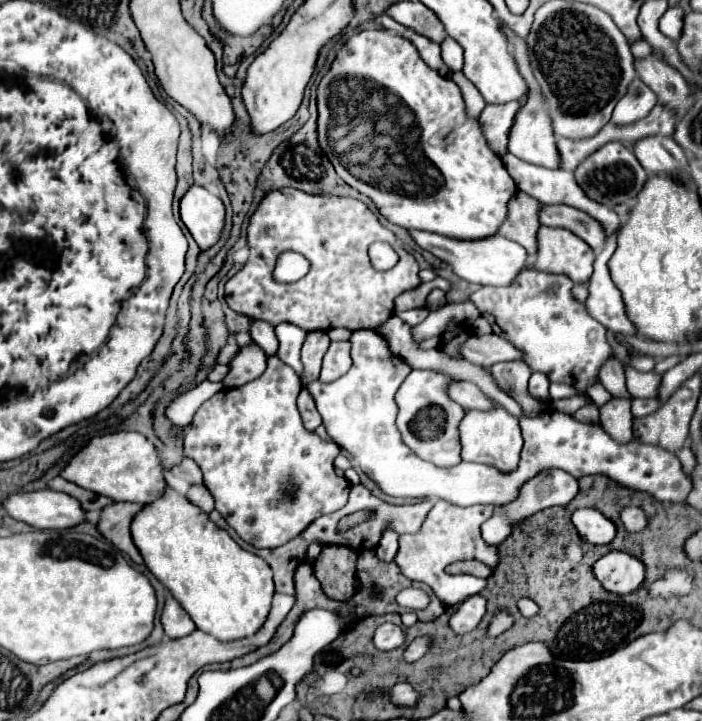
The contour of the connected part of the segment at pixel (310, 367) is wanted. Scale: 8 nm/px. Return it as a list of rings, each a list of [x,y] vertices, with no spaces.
[[[312,331],[306,335],[304,347],[302,347],[302,363],[304,363],[304,377],[316,379],[320,375],[322,357],[328,351],[330,338],[326,331]]]

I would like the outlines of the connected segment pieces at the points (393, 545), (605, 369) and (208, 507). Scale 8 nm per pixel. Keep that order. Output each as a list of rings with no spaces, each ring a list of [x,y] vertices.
[[[386,529],[386,533],[382,535],[378,547],[376,547],[376,555],[384,561],[392,561],[394,555],[398,553],[398,533],[394,529]]]
[[[610,357],[610,361],[606,361],[606,365],[602,365],[600,381],[614,397],[630,397],[630,393],[626,389],[626,379],[624,379],[624,367],[620,365],[618,359]]]
[[[190,485],[186,497],[194,503],[194,505],[200,505],[202,511],[210,513],[214,509],[214,497],[210,495],[210,491],[204,487],[204,485]]]

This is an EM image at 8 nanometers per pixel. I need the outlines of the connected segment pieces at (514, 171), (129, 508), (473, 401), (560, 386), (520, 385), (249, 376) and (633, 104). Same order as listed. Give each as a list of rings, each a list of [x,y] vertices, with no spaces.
[[[506,153],[506,157],[502,157],[510,177],[516,181],[516,187],[520,191],[524,191],[526,195],[538,199],[540,203],[566,203],[570,207],[576,207],[576,209],[582,209],[586,213],[590,213],[598,223],[602,223],[602,227],[606,229],[606,237],[610,237],[610,233],[614,233],[620,225],[620,217],[606,205],[598,205],[596,201],[592,201],[590,197],[586,197],[586,193],[582,193],[580,185],[574,181],[574,175],[570,171],[562,171],[562,169],[542,169],[540,165],[530,165],[518,157],[514,157],[512,153]]]
[[[110,503],[106,509],[100,511],[98,531],[112,541],[120,551],[124,551],[134,563],[142,563],[140,551],[136,549],[132,535],[130,535],[130,523],[134,513],[140,509],[140,505],[134,503]]]
[[[452,381],[446,387],[446,393],[450,395],[452,401],[458,401],[464,409],[490,409],[494,403],[490,397],[486,397],[476,383],[470,381]]]
[[[551,383],[549,387],[551,399],[568,398],[574,395],[582,395],[582,397],[588,397],[586,393],[580,393],[574,387],[565,383]]]
[[[504,361],[490,367],[490,373],[494,375],[496,383],[506,389],[524,409],[524,415],[532,417],[544,411],[546,407],[540,405],[540,401],[532,399],[528,395],[528,379],[532,375],[530,367],[524,361]]]
[[[250,343],[246,347],[240,347],[238,353],[230,361],[230,371],[222,379],[224,387],[240,387],[248,381],[254,381],[260,377],[266,369],[266,353],[256,345]]]
[[[638,77],[632,81],[630,89],[626,91],[626,95],[618,101],[618,105],[614,107],[612,113],[612,121],[616,125],[626,125],[626,123],[634,123],[642,117],[646,117],[650,113],[650,109],[656,105],[658,97],[654,97],[652,89],[646,87]]]

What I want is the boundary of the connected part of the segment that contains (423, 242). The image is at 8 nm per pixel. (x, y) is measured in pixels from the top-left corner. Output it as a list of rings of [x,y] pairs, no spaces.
[[[408,231],[408,233],[420,249],[426,249],[432,255],[436,255],[440,261],[452,265],[454,273],[470,283],[508,285],[526,267],[524,247],[520,247],[518,243],[506,239],[498,233],[494,237],[486,237],[486,239],[478,239],[478,241],[456,241],[452,237],[442,237],[438,233],[428,233],[428,231]]]

